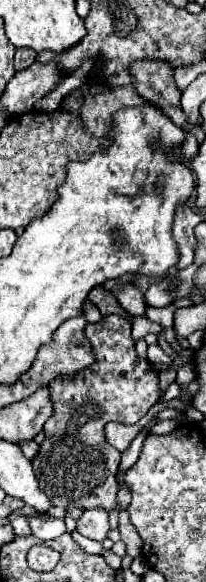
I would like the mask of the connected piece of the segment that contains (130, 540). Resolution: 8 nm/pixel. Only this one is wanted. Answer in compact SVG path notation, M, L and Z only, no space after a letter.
M105 315L101 323L87 325L85 335L93 345L95 363L77 377L59 377L51 381L49 393L53 401L53 415L47 419L43 431L45 441L37 457L31 461L41 489L47 497L65 509L115 509L119 513L121 541L127 545L127 555L141 555L141 537L129 521L127 509L117 503L117 469L121 453L111 449L105 441L103 427L109 421L137 423L151 405L159 399L159 379L153 367L139 359L131 339L131 325L119 315Z

